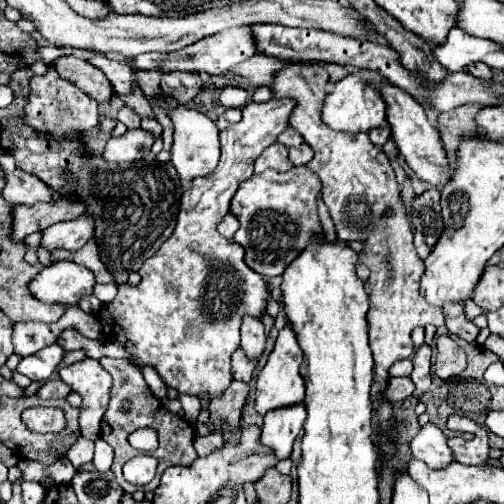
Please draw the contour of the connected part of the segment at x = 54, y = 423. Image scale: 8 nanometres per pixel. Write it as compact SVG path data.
M30 407L22 413L22 421L34 433L60 433L66 427L62 409L54 407Z

